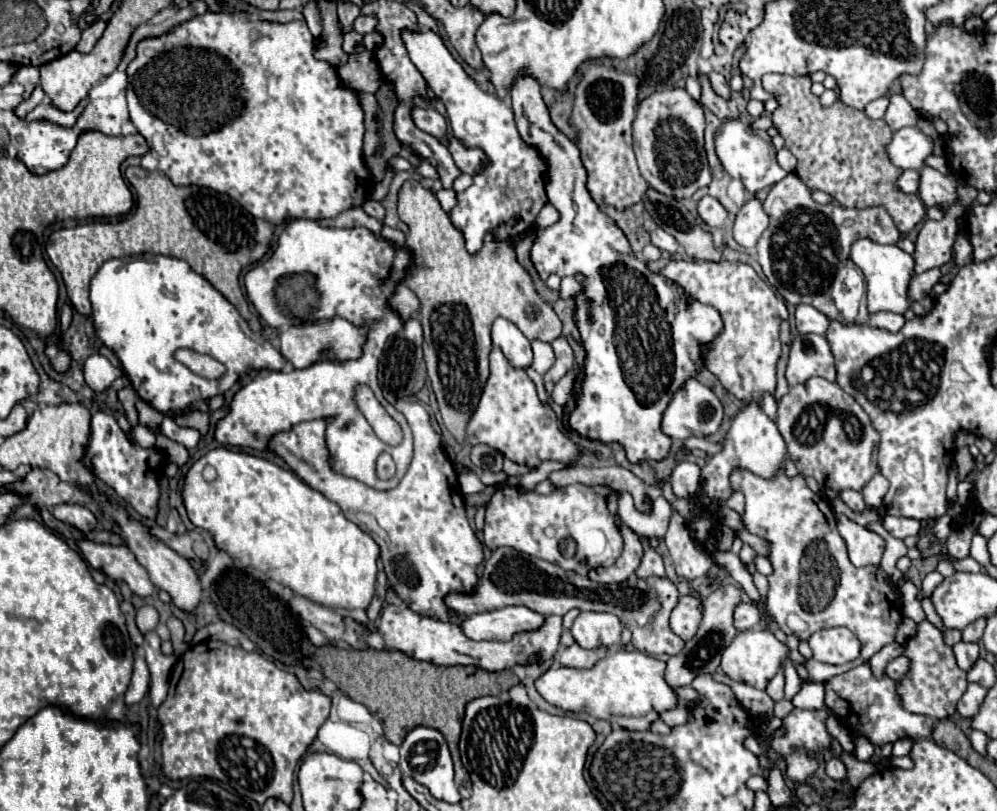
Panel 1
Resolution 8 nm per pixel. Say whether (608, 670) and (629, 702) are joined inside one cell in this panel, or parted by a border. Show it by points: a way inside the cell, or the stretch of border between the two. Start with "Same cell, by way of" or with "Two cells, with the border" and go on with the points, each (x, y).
Same cell, by way of (622, 687)

